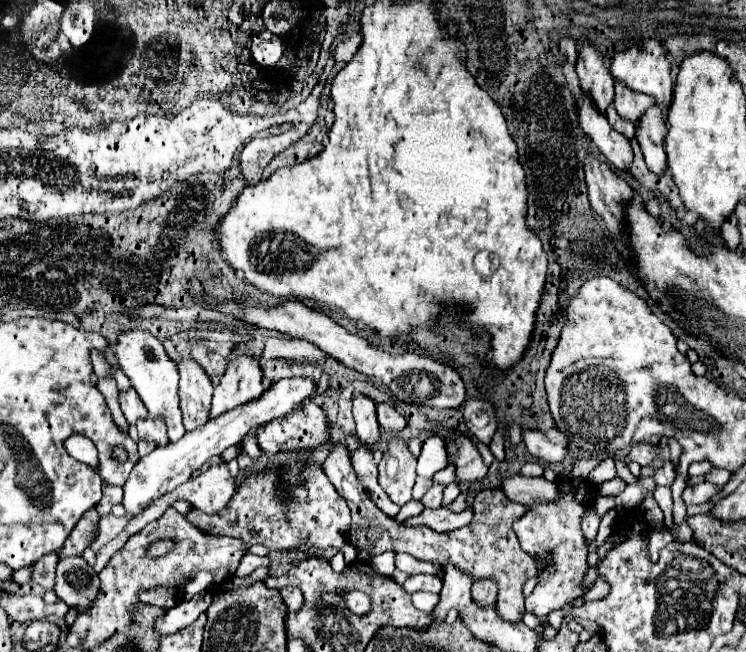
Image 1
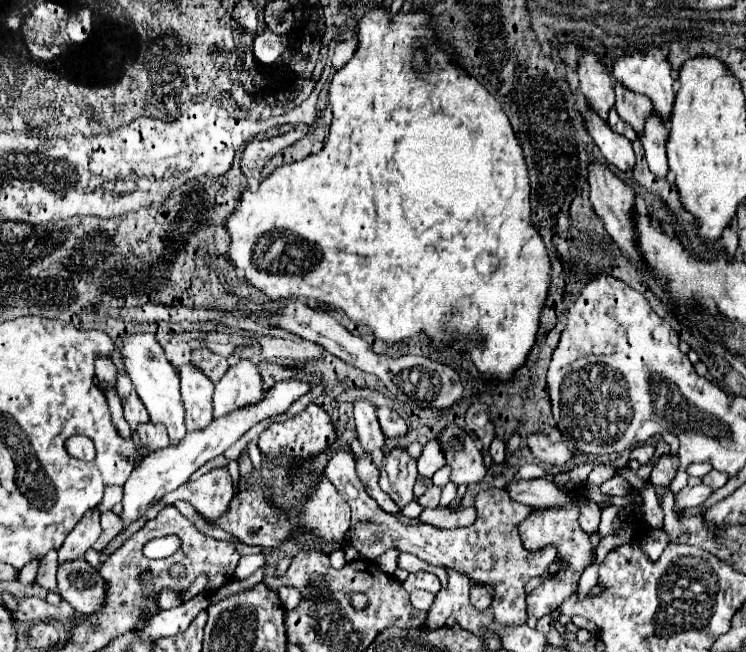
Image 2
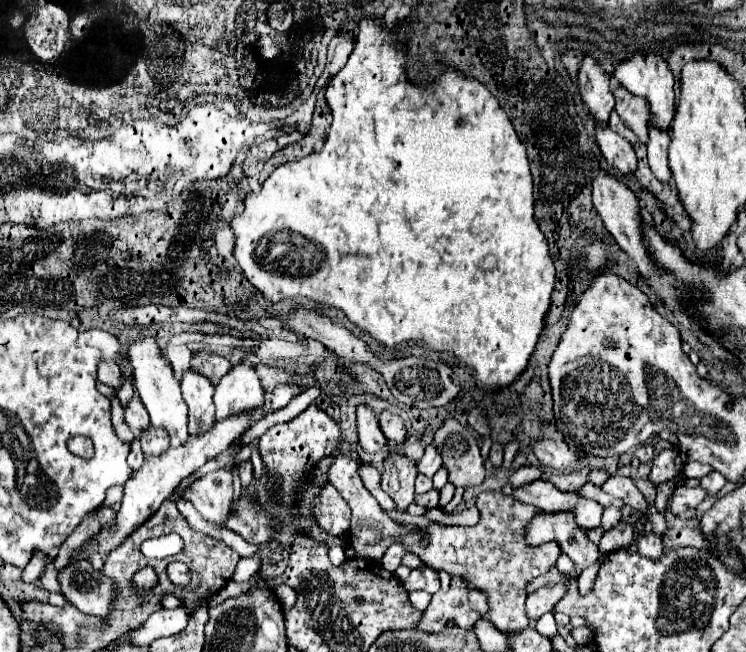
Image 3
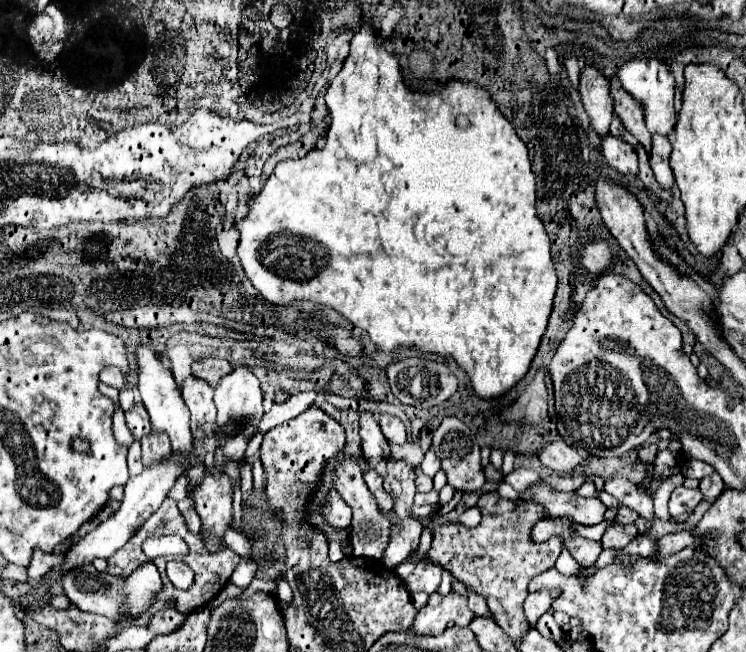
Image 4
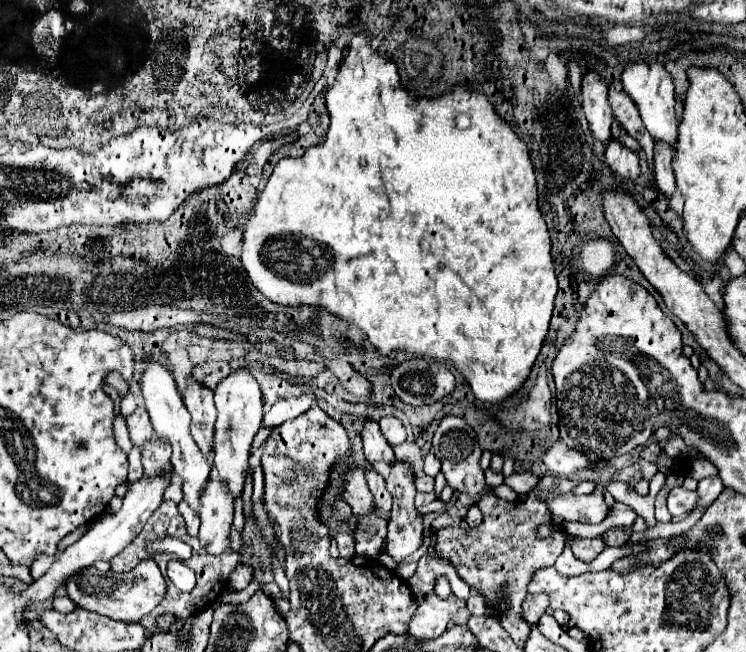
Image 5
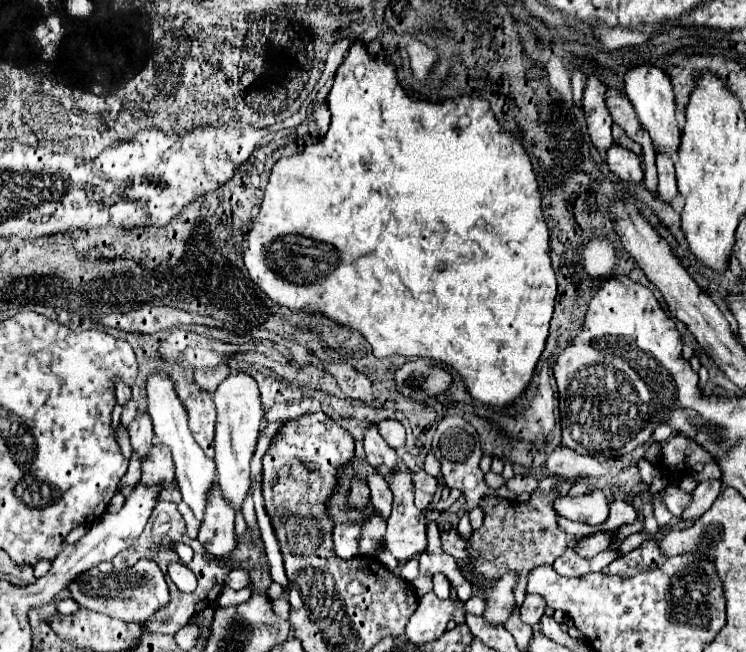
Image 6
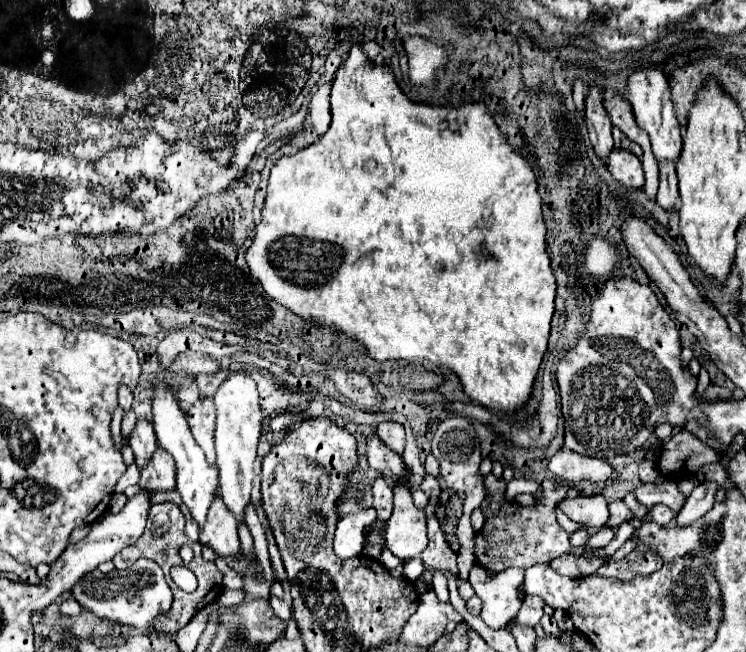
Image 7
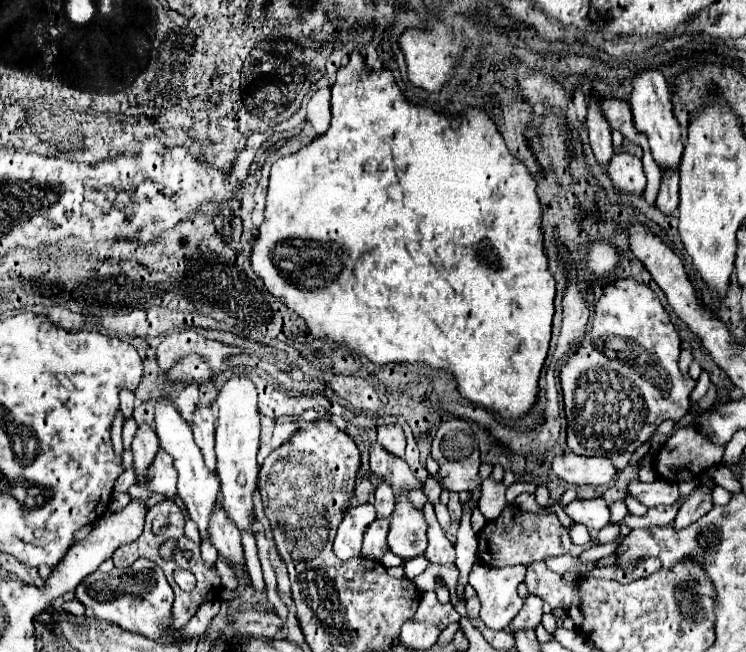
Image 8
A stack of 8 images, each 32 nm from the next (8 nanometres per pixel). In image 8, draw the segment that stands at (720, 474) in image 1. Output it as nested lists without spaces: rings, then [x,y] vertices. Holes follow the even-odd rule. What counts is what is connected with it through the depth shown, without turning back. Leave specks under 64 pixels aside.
[[[696,490],[690,494],[690,498],[682,504],[682,508],[678,510],[678,516],[672,522],[672,528],[682,530],[686,526],[690,526],[692,522],[696,522],[700,516],[704,516],[708,510],[712,508],[712,498],[706,490]]]

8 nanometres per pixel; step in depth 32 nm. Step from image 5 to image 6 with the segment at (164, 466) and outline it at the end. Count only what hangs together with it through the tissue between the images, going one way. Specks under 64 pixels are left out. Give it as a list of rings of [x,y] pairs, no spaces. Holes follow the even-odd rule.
[[[154,446],[142,464],[142,484],[168,488],[174,484],[174,464],[166,446]]]

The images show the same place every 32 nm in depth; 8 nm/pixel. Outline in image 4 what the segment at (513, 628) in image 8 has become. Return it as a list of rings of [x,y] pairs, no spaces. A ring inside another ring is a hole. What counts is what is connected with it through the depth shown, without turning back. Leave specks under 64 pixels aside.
[[[540,590],[540,592],[534,592],[534,594],[528,594],[526,602],[524,602],[524,614],[526,614],[526,620],[530,624],[536,624],[538,618],[550,610],[550,604],[554,600],[556,592],[548,592],[548,590]]]

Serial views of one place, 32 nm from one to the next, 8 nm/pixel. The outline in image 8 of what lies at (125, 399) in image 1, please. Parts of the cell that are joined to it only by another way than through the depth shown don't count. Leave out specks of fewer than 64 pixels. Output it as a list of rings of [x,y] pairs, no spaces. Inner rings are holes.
[[[140,426],[138,434],[132,442],[132,454],[134,454],[134,470],[136,470],[136,484],[144,478],[146,470],[150,468],[152,460],[156,458],[156,452],[160,448],[160,440],[156,440],[156,432],[150,426]]]

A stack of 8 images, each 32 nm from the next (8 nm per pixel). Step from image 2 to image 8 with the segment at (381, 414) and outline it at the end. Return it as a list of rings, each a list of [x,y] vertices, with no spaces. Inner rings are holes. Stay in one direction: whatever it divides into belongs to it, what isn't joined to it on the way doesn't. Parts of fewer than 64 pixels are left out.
[[[380,426],[378,428],[378,442],[392,452],[398,458],[404,458],[404,448],[406,448],[406,440],[404,440],[404,432],[400,426]]]

